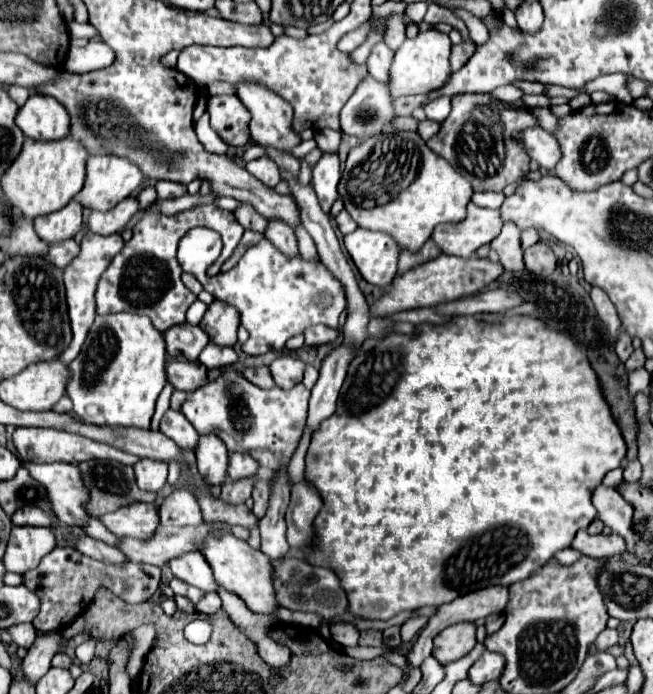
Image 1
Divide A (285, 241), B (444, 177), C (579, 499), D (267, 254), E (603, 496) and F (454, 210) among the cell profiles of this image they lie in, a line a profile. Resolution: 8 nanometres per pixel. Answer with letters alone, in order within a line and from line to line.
A
B F
C
D
E

